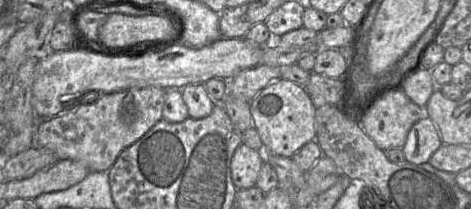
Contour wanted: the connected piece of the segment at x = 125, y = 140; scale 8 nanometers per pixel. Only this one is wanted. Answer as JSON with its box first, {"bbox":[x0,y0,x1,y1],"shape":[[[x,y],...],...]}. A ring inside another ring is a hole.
{"bbox":[35,87,165,172],"shape":[[[146,87],[101,94],[92,104],[78,99],[66,105],[64,112],[57,116],[38,119],[35,145],[53,151],[58,160],[81,162],[91,172],[108,172],[125,148],[135,143],[162,119],[165,94],[165,89]]]}

